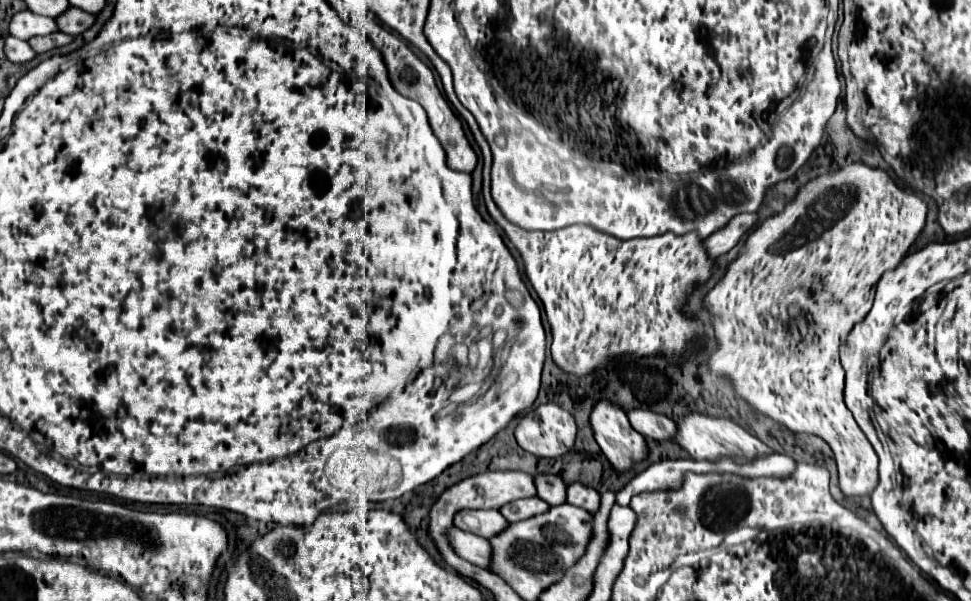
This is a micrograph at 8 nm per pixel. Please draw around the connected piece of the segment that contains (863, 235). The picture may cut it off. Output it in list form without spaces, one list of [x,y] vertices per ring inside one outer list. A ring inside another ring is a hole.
[[[851,163],[849,167],[809,181],[781,215],[771,216],[756,227],[748,235],[743,253],[729,265],[725,277],[705,295],[719,341],[717,351],[709,359],[709,367],[717,375],[735,379],[735,393],[747,399],[759,413],[769,415],[791,431],[825,439],[835,453],[841,491],[847,497],[871,495],[879,479],[877,453],[843,403],[845,371],[841,371],[839,363],[839,345],[843,345],[851,327],[869,313],[877,279],[901,263],[923,231],[925,215],[927,203],[913,193],[901,191],[885,171]],[[793,304],[800,310],[794,317]],[[802,315],[805,323],[800,320]]]

